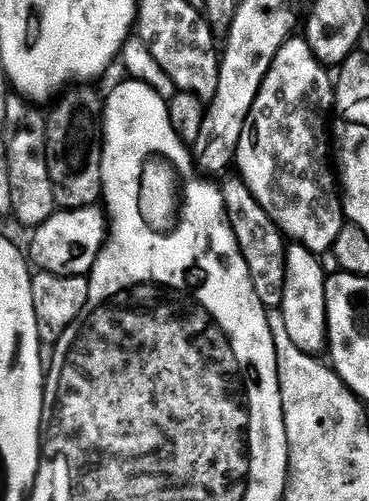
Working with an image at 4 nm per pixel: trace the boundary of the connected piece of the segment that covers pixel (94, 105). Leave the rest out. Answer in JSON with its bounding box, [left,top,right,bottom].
[47,85,105,208]

